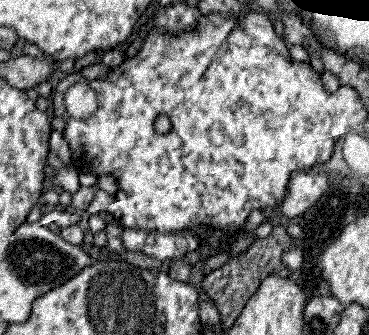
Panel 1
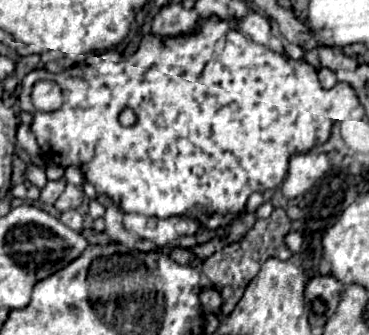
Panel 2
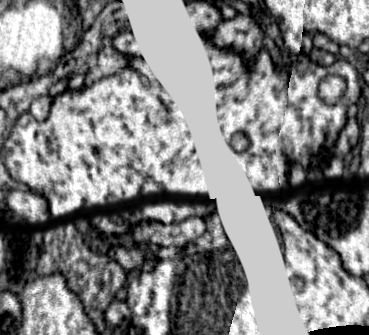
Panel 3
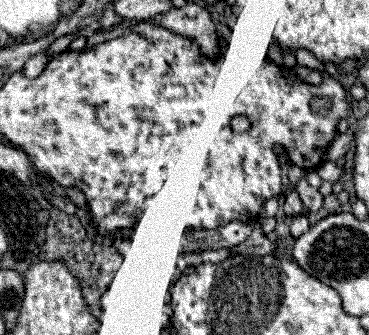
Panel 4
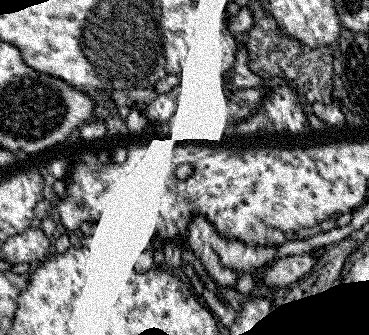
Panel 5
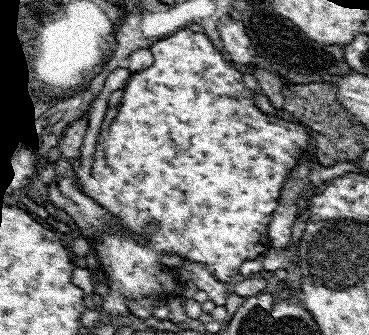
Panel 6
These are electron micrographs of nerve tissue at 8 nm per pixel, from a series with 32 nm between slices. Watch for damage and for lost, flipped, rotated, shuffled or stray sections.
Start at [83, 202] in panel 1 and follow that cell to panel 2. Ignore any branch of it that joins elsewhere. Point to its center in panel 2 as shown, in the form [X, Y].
[50, 193]

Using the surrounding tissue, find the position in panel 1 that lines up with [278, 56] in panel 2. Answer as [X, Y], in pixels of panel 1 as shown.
[281, 59]

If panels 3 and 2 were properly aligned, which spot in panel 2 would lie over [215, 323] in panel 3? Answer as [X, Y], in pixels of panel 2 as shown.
[120, 317]

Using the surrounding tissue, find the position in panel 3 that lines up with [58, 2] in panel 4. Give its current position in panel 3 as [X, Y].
[62, 38]

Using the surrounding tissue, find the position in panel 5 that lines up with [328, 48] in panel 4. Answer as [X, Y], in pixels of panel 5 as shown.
[81, 263]

